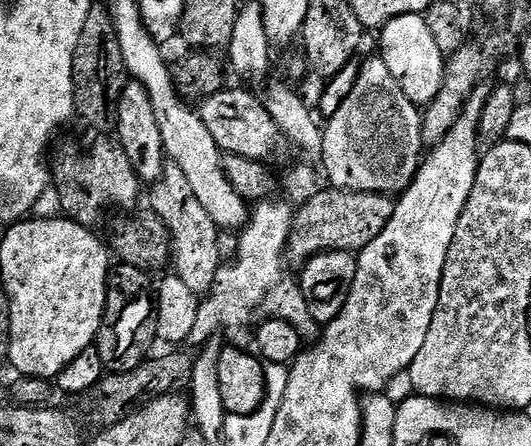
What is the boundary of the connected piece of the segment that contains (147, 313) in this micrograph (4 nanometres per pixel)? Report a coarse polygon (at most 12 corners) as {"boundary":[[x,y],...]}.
{"boundary":[[116,263],[93,346],[108,373],[157,344],[157,296],[143,269]]}

